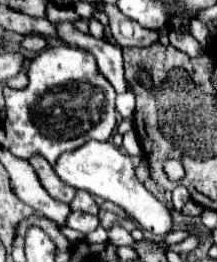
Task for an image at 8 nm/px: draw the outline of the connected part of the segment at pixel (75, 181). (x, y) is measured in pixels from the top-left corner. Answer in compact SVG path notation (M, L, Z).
M90 140L88 144L64 152L60 160L54 164L54 172L62 182L76 190L86 190L92 196L98 196L102 200L110 200L126 210L130 218L134 218L148 234L152 236L166 236L172 230L172 212L166 204L162 204L154 194L150 194L144 184L138 182L134 176L134 166L130 162L128 154L122 154L112 142L96 142Z

